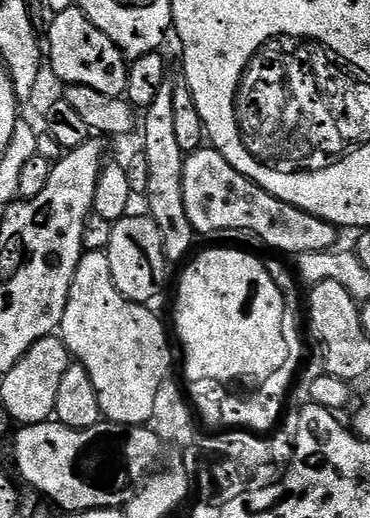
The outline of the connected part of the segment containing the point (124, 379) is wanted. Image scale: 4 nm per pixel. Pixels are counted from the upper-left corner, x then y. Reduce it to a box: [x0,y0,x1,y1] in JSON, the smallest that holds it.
[60,251,171,425]

